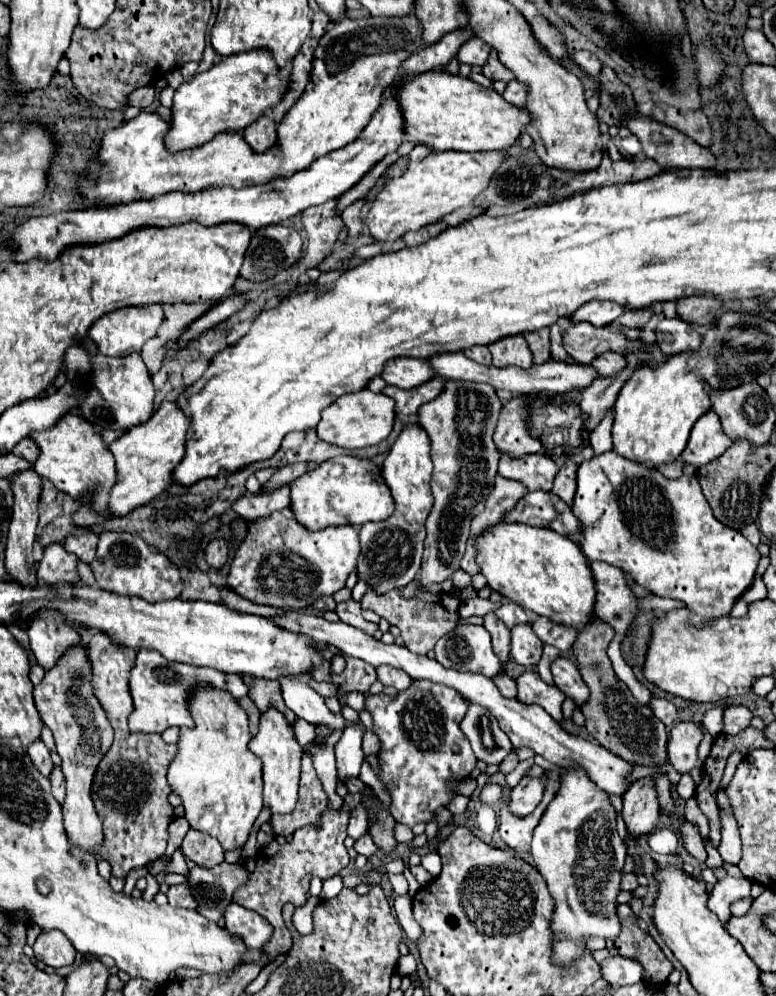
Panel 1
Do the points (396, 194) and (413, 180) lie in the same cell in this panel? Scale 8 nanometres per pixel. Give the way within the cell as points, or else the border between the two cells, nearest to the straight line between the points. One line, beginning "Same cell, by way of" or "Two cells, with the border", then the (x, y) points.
Same cell, by way of (413, 191)

